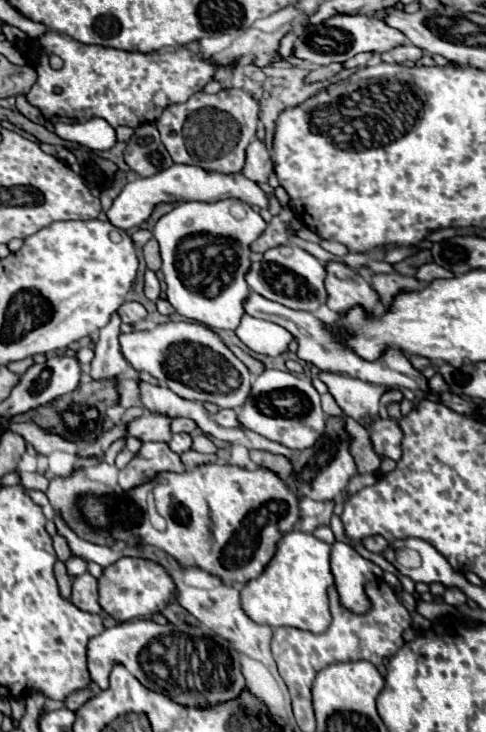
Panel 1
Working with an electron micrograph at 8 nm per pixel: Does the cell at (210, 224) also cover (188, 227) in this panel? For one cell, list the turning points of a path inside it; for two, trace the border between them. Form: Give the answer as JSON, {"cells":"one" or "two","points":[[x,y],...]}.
{"cells":"one","points":[[199,223]]}

